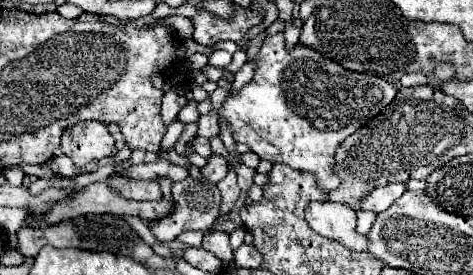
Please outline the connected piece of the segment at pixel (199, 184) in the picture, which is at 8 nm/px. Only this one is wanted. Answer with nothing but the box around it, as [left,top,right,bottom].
[149,166,219,242]

